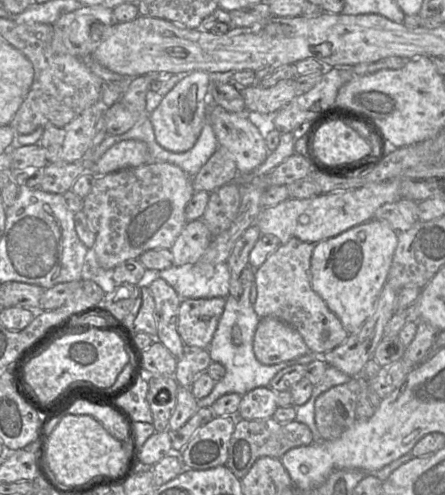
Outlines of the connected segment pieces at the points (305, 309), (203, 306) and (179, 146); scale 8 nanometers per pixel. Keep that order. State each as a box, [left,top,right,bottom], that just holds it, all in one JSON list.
[[254,241,350,353],[178,298,226,349],[149,71,210,153]]

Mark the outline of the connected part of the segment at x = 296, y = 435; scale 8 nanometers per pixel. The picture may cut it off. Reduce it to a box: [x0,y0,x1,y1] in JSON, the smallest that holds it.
[226,417,314,479]

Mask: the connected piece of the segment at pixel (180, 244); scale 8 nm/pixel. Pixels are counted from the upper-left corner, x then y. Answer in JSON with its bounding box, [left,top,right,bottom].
[172,219,213,265]

